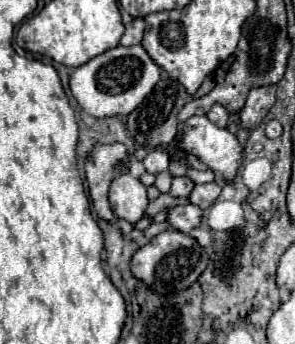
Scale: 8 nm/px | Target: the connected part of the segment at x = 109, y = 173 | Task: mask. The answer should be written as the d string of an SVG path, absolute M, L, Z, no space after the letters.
M95 144L85 162L85 174L91 188L91 198L95 212L113 222L113 210L109 206L109 186L111 182L129 172L129 152L125 144Z

